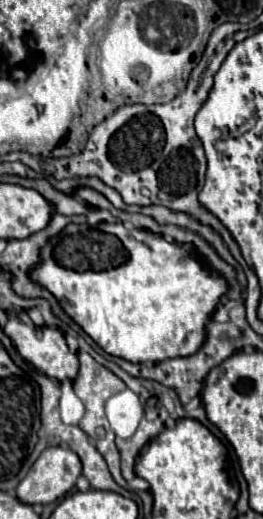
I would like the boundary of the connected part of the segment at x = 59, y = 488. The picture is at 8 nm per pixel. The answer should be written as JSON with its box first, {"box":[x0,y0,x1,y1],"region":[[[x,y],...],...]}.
{"box":[16,447,82,503],"region":[[[48,447],[36,459],[28,475],[16,487],[18,499],[24,503],[54,503],[62,499],[82,473],[80,457],[72,449]]]}

